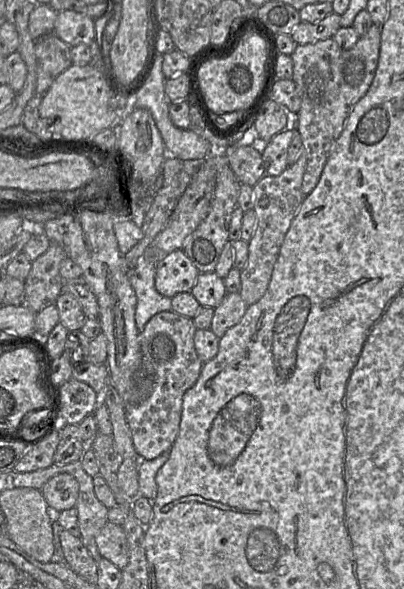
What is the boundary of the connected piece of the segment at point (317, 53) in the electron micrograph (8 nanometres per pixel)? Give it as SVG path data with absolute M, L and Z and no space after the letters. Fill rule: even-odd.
M372 24L350 49L342 49L332 38L297 45L292 52L292 81L301 100L300 110L291 115L291 128L300 135L307 155L301 191L308 195L318 184L330 150L344 128L354 105L366 94L377 67L381 27Z

